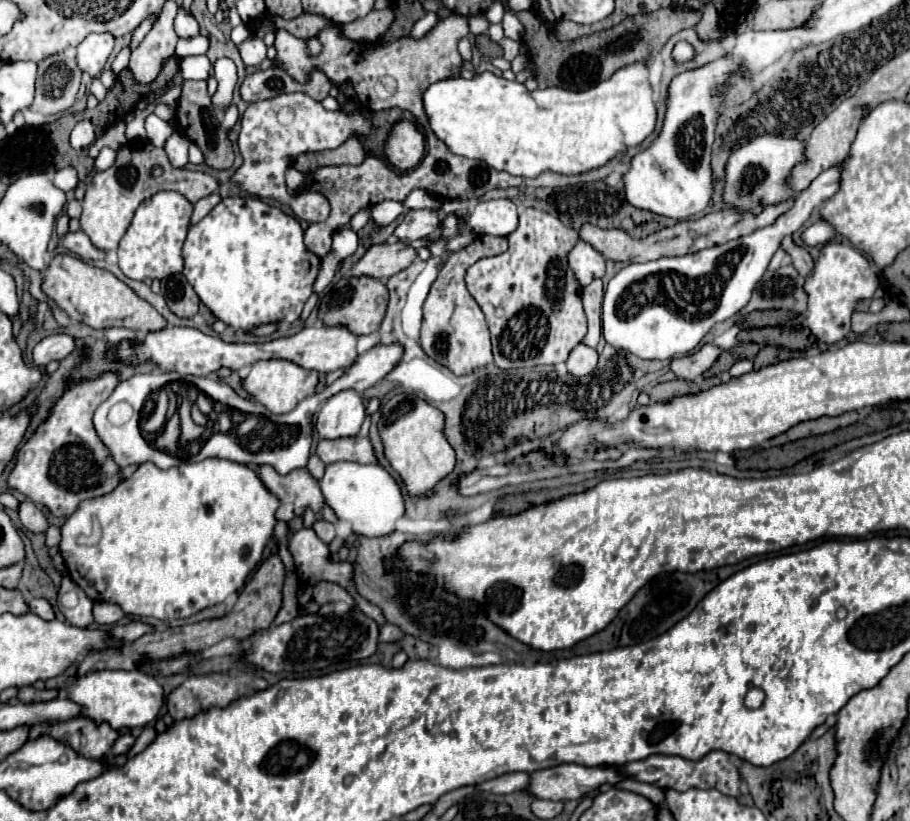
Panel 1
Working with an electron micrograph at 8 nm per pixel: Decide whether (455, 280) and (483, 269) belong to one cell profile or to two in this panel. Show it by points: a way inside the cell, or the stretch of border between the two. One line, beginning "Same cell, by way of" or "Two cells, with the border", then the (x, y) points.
Two cells, with the border (488, 326), (483, 311), (481, 311), (481, 308), (467, 289), (465, 281), (466, 272), (479, 259), (494, 257), (504, 253), (508, 249), (507, 238)

